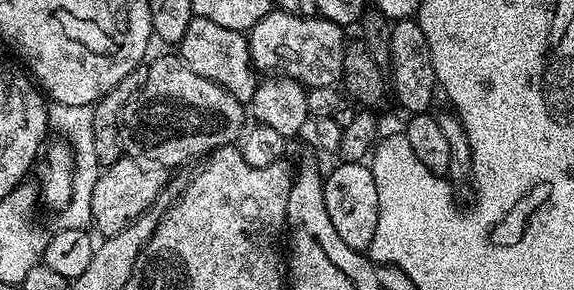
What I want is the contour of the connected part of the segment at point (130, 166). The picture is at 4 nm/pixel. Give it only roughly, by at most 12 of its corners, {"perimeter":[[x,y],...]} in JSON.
{"perimeter":[[122,158],[93,185],[90,222],[116,235],[164,194],[168,168]]}

